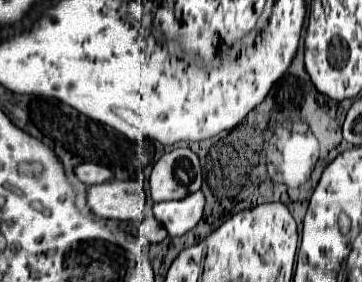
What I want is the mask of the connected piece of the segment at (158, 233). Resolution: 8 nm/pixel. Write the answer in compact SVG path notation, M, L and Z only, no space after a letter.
M148 216L148 218L144 218L140 222L140 230L142 230L142 234L144 234L144 238L148 242L162 242L168 236L168 232L164 230L164 226L158 220L154 220L152 216Z

